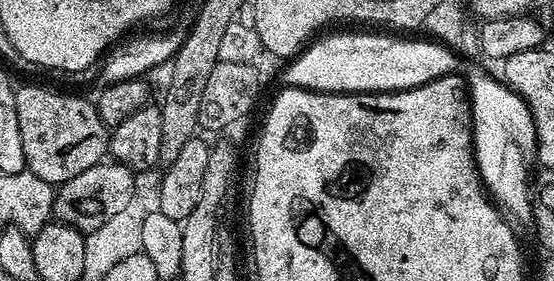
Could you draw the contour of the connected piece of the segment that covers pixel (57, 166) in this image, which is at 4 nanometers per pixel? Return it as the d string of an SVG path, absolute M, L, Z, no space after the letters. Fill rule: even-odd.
M19 84L16 88L16 116L20 118L20 140L24 143L27 170L49 185L57 187L68 179L76 179L80 171L88 171L88 167L99 164L107 156L111 130L100 119L97 104L91 98L89 101L74 93L61 93L46 85Z

